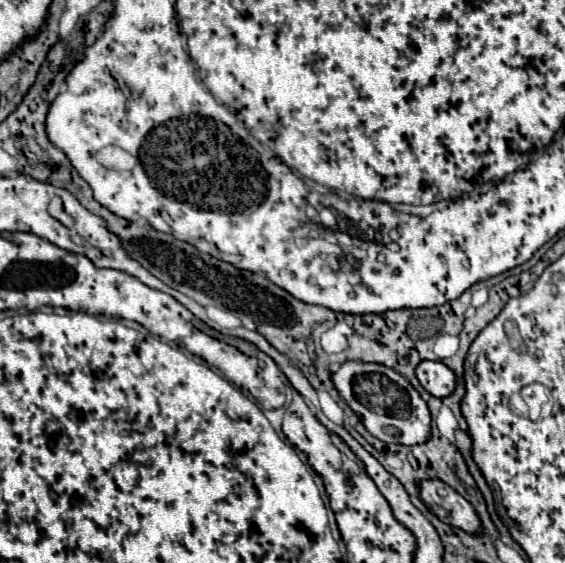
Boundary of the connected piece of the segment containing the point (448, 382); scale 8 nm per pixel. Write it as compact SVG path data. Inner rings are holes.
M439 360L419 362L419 366L415 368L415 376L431 396L443 398L455 390L455 374Z

